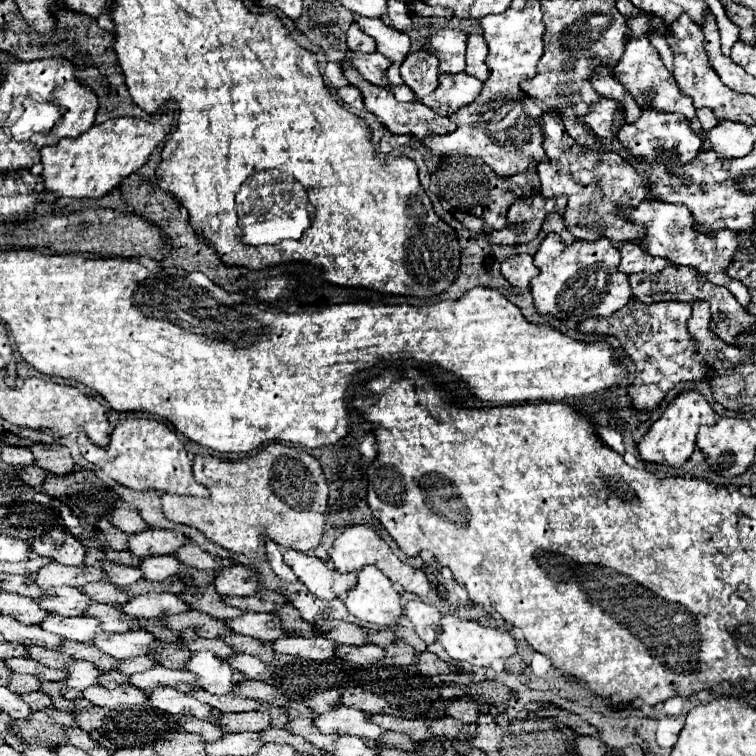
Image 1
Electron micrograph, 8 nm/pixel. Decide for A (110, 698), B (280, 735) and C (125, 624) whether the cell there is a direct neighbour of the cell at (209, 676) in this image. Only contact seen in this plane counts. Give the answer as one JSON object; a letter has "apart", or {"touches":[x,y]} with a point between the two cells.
{"A":"apart","B":"apart","C":"apart"}

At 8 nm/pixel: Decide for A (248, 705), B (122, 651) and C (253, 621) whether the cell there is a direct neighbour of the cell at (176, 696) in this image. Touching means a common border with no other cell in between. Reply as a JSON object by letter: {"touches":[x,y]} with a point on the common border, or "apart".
{"A":{"touches":[201,700]},"B":"apart","C":"apart"}

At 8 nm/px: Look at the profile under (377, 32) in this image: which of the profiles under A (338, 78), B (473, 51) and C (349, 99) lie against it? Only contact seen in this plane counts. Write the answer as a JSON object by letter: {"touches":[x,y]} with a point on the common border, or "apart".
{"A":"apart","B":"apart","C":"apart"}

